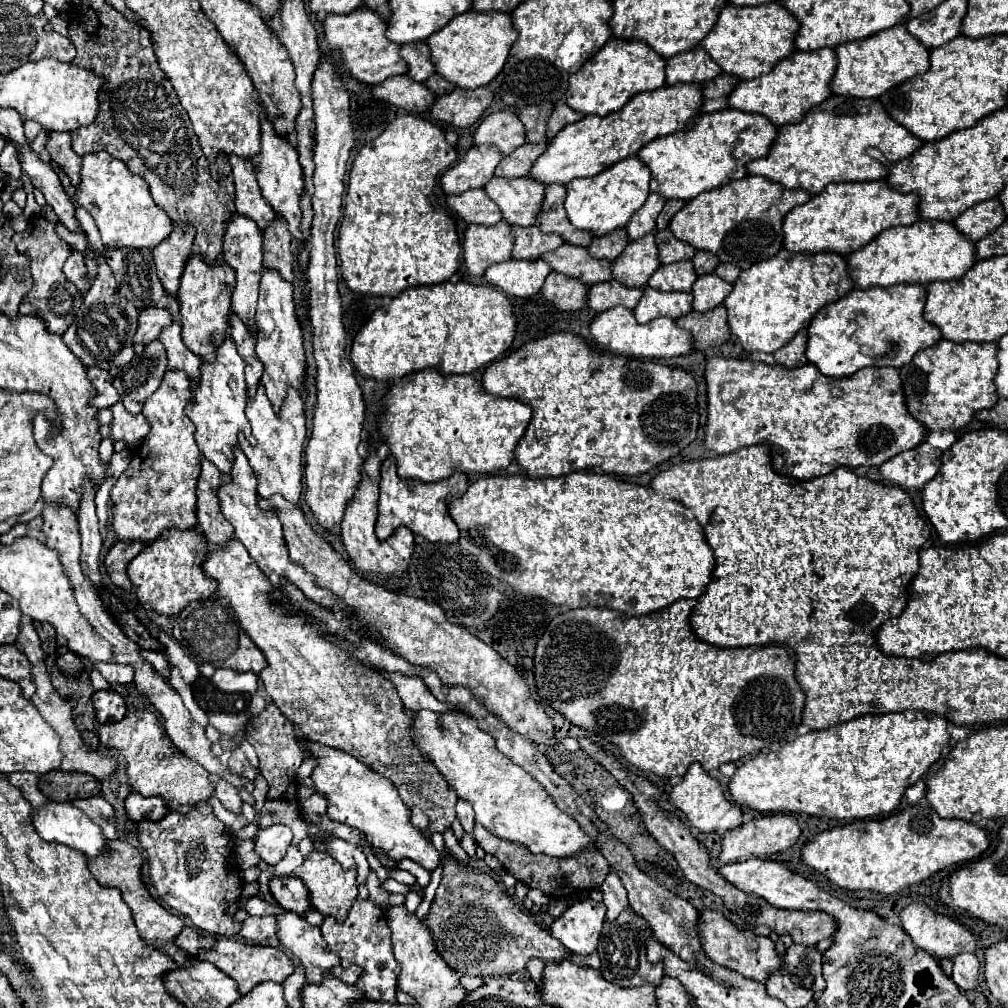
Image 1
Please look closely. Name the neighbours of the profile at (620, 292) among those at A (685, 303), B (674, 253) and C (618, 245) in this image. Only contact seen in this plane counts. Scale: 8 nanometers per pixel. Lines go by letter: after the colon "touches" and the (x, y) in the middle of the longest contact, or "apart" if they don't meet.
A: touches (639, 300)
B: apart
C: apart

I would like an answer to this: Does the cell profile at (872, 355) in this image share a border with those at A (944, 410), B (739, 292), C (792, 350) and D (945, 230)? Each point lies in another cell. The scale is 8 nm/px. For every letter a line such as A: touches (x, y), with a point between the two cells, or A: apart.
A: touches (919, 350)
B: touches (829, 303)
C: touches (806, 346)
D: touches (890, 285)

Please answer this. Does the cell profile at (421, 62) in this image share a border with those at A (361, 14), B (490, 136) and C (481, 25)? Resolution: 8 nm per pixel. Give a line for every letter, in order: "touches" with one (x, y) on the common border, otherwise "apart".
A: touches (403, 59)
B: apart
C: touches (430, 56)

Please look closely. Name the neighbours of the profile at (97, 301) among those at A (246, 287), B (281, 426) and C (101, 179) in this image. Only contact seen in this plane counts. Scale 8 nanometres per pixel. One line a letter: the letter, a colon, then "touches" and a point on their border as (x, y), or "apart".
A: apart
B: apart
C: touches (93, 221)

